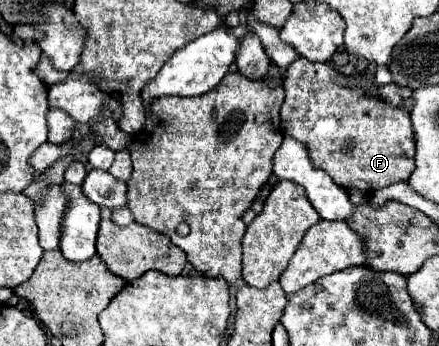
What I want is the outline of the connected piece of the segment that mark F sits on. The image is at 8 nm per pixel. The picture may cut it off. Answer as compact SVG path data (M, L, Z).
M297 58L291 62L283 74L285 82L285 102L281 106L281 128L283 134L293 136L309 148L309 156L317 168L325 170L335 184L341 188L359 188L361 192L375 192L395 182L403 182L413 174L415 168L415 136L411 126L411 116L401 106L387 106L375 98L343 86L341 74L331 64L307 62L307 58Z

